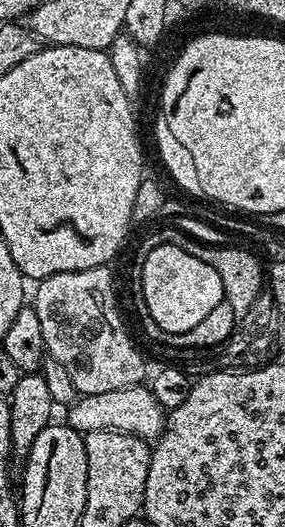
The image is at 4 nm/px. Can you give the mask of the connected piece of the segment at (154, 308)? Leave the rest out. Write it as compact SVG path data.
M162 245L154 250L140 264L140 270L146 276L143 289L147 312L151 316L151 325L165 335L182 335L192 326L199 325L216 306L223 302L224 286L220 274L208 266L208 262L180 250L180 246Z

